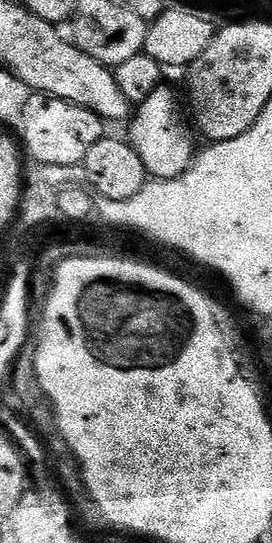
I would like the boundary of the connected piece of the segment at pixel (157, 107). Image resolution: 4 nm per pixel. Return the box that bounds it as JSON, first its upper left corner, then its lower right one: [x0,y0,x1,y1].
[129,85,197,179]

